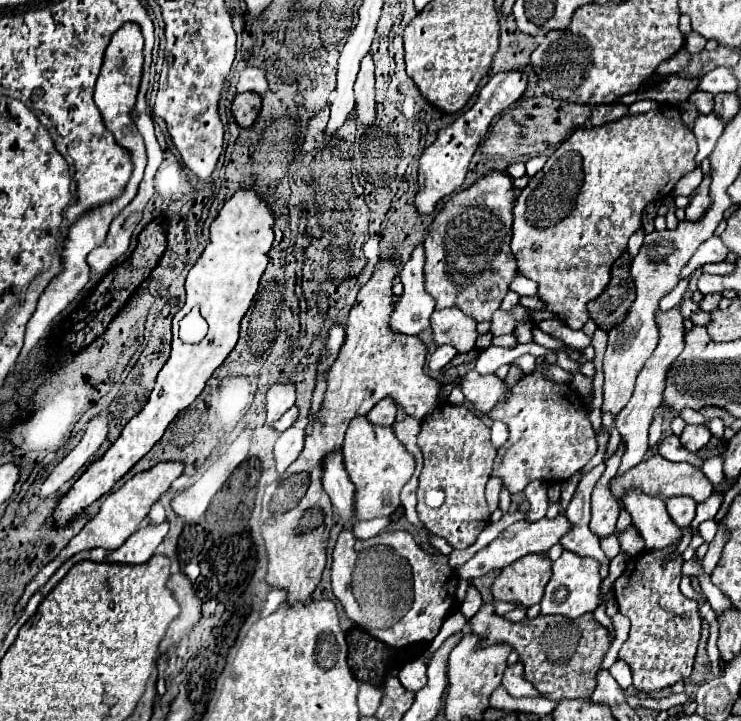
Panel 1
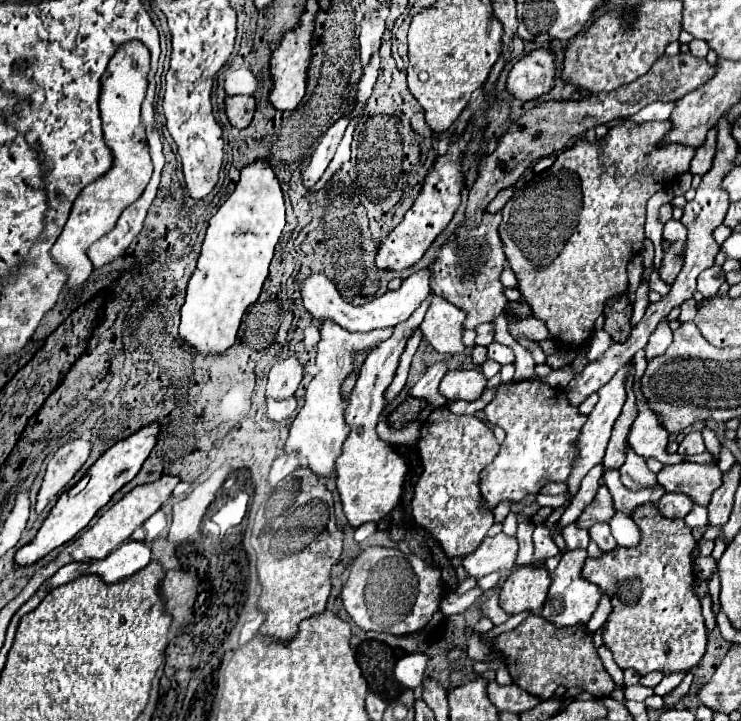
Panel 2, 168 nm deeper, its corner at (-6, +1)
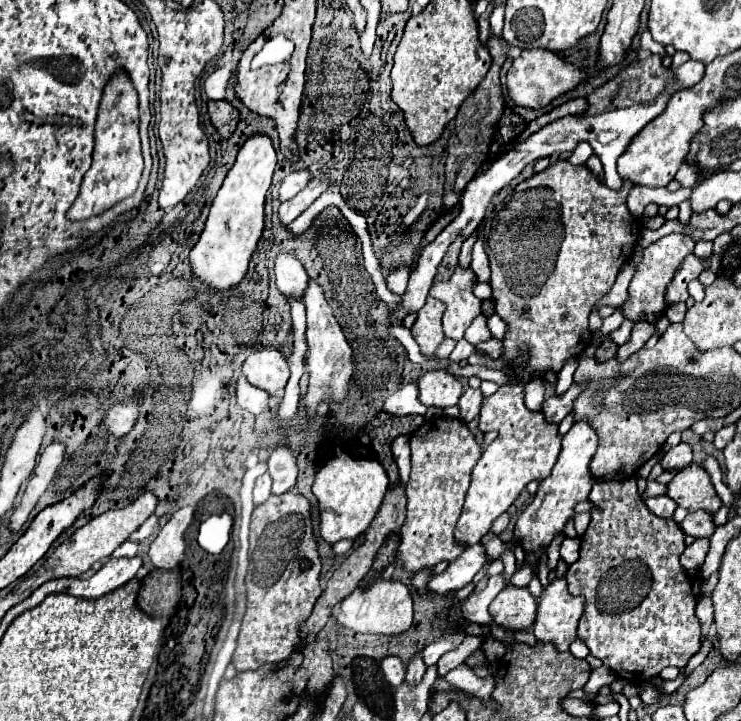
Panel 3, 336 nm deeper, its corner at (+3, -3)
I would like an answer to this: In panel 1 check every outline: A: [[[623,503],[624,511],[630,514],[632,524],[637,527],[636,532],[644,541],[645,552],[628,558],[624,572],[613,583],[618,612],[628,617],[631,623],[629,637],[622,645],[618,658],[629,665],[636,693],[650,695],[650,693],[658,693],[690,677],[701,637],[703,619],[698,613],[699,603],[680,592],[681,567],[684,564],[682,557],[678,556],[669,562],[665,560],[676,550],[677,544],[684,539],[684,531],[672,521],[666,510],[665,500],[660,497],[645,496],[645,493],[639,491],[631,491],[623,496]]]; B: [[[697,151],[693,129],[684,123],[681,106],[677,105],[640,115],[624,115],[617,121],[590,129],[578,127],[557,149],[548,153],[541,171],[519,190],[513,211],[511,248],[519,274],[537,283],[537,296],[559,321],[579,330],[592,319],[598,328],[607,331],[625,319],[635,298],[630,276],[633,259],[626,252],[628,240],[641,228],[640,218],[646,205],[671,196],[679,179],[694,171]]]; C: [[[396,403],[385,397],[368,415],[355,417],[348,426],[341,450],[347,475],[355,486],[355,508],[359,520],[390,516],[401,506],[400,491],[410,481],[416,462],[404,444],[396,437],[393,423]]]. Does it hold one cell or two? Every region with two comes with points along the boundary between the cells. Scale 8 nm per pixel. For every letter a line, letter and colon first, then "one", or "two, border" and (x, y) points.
A: two, border (676, 544), (672, 544), (662, 550), (645, 552)
B: two, border (625, 252), (611, 265), (610, 278), (601, 293), (586, 304), (586, 310), (590, 318)
C: two, border (365, 417), (373, 423), (392, 426)

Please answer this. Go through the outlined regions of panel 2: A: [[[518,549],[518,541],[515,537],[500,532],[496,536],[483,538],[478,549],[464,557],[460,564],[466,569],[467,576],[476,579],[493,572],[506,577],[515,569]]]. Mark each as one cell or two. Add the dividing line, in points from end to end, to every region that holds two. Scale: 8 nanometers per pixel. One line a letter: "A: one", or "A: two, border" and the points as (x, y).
A: one

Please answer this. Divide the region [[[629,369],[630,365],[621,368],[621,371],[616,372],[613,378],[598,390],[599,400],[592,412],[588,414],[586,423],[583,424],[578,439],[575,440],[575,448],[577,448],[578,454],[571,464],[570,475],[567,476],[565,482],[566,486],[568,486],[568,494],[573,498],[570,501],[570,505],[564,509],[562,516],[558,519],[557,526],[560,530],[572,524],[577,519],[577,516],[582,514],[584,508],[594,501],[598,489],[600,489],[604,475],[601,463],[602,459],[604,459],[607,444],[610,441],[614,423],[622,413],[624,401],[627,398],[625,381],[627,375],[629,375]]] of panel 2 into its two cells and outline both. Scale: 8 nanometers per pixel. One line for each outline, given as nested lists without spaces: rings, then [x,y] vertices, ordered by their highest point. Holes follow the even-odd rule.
[[[630,365],[621,368],[621,371],[616,372],[613,378],[609,380],[605,386],[602,386],[598,390],[599,400],[594,406],[592,412],[588,414],[586,423],[583,424],[582,429],[579,432],[578,439],[575,440],[575,448],[577,448],[577,457],[571,464],[570,475],[567,476],[565,482],[568,490],[568,494],[574,497],[580,488],[582,479],[592,468],[595,468],[598,464],[602,463],[604,454],[607,448],[607,444],[610,441],[611,432],[614,427],[614,423],[622,413],[624,407],[624,401],[626,401],[627,394],[625,389],[625,381],[627,375],[629,375]]]
[[[598,464],[584,476],[578,493],[574,495],[570,505],[564,509],[562,516],[558,519],[557,526],[560,530],[572,524],[577,519],[577,516],[582,514],[584,508],[594,501],[602,484],[603,475],[603,466]]]

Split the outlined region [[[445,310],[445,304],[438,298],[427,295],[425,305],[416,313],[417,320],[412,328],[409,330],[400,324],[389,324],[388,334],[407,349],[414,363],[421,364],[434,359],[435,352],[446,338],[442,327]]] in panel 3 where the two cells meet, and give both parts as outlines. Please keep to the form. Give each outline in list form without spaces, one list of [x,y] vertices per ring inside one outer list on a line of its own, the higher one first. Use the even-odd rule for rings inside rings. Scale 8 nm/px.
[[[427,295],[425,305],[416,313],[417,320],[410,331],[421,354],[425,357],[434,356],[446,338],[442,327],[445,310],[445,304],[442,304],[438,298]]]
[[[389,324],[388,334],[394,336],[395,339],[399,341],[401,345],[403,345],[408,352],[410,360],[416,364],[421,364],[429,359],[434,359],[434,356],[425,357],[421,354],[419,346],[417,342],[415,342],[411,331],[407,328],[404,328],[400,324]]]

